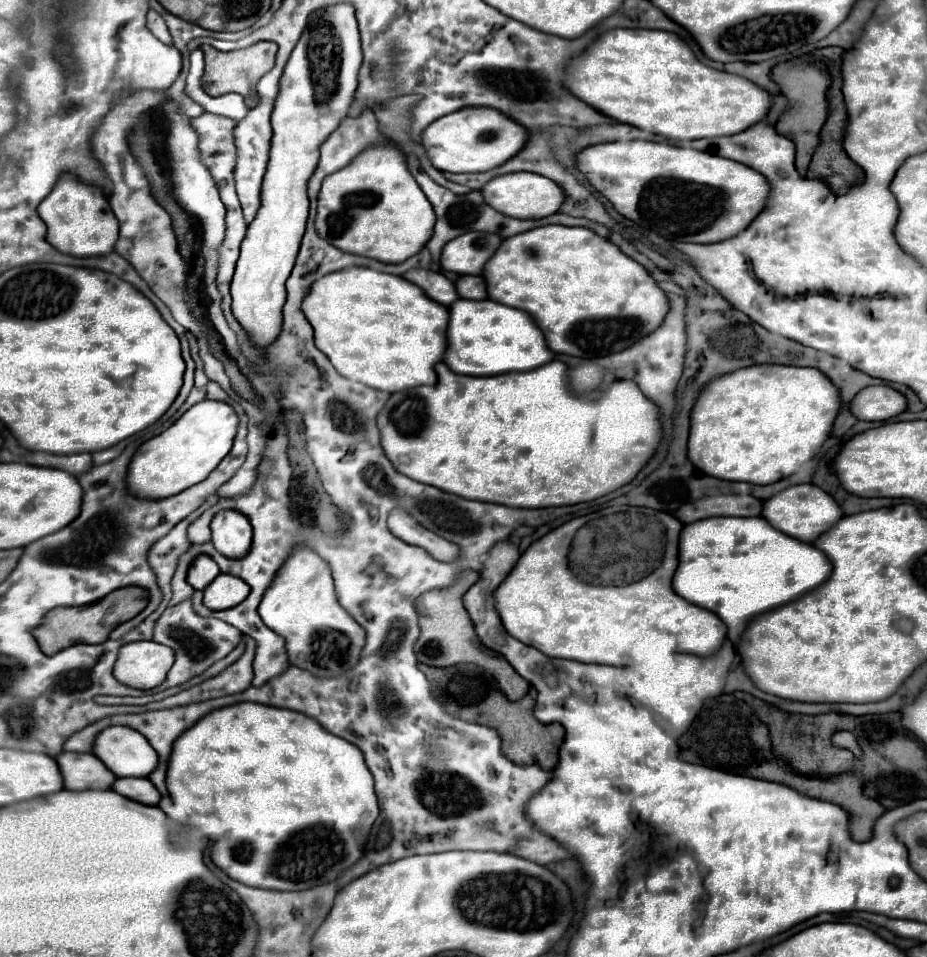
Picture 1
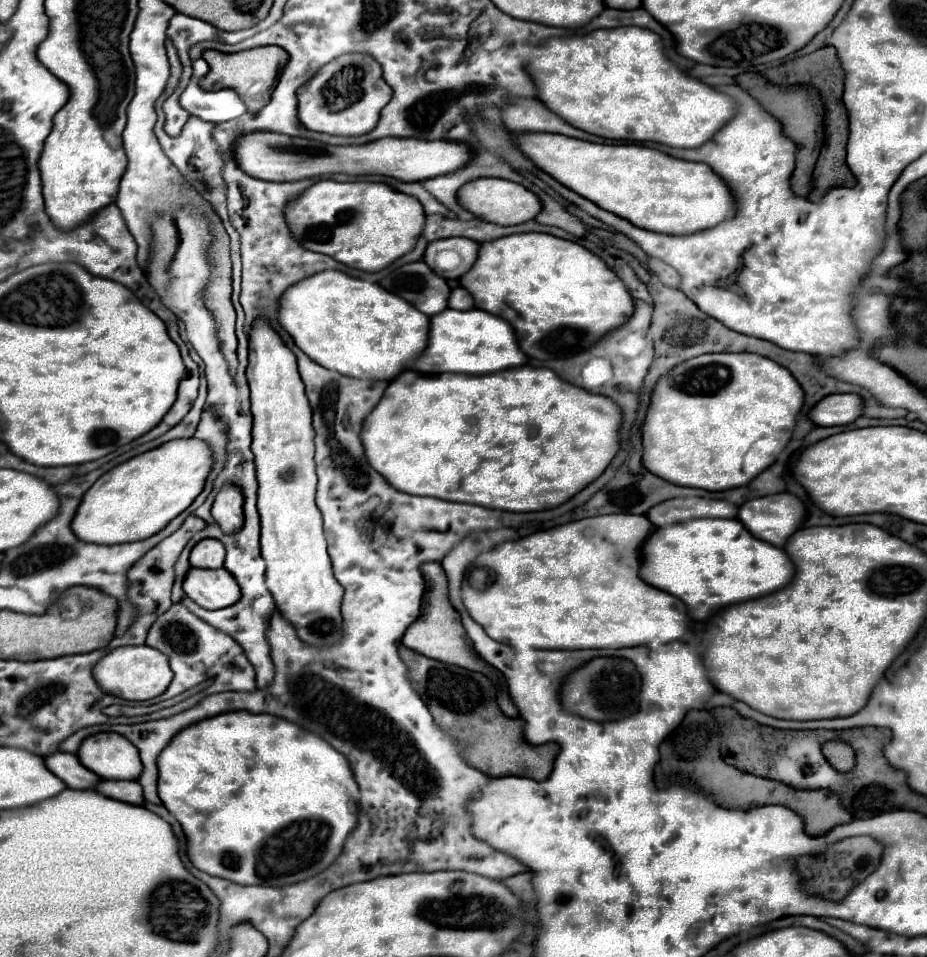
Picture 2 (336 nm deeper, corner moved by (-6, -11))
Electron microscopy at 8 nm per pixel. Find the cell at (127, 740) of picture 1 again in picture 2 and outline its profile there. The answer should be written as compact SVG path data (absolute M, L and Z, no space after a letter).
M96 733L84 739L78 751L80 763L100 775L102 779L138 779L142 773L142 763L136 747L128 743L128 739L120 733Z

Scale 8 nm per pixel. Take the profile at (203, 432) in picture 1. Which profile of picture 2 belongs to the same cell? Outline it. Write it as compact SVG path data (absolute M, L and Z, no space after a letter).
M196 437L172 439L104 473L86 491L72 519L72 527L86 543L116 545L146 539L164 529L176 515L194 503L212 467L214 453L206 441Z

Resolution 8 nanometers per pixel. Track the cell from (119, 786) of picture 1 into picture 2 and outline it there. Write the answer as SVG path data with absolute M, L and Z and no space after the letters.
M102 779L96 785L96 791L110 799L118 799L130 805L142 805L144 803L144 793L138 781L106 781Z

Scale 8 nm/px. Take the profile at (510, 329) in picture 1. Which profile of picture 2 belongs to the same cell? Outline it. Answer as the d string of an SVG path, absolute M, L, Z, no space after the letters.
M448 309L430 317L430 337L426 351L414 361L412 369L420 373L464 373L464 375L490 375L502 369L522 367L526 355L518 347L516 333L510 323L480 309L456 311Z

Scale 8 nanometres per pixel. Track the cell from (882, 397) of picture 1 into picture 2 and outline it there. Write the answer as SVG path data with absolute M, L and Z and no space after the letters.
M828 395L816 403L810 411L810 419L820 427L850 425L864 411L864 401L860 395Z

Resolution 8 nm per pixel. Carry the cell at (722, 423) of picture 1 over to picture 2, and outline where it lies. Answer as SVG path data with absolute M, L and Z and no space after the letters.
M710 353L710 355L700 355L694 359L688 359L680 365L676 365L668 375L664 375L658 385L656 385L656 401L654 401L654 393L652 393L652 403L648 409L648 417L642 429L642 441L644 441L644 465L648 471L660 475L662 479L676 483L676 485L684 485L684 487L700 487L706 491L726 491L726 489L736 489L736 487L744 487L748 485L756 475L760 475L762 471L766 471L770 465L776 463L778 455L782 453L782 449L790 443L792 433L796 429L798 423L798 415L804 407L804 391L802 387L796 383L796 379L792 377L792 373L786 367L780 367L778 363L774 363L772 359L764 359L760 355L752 355L752 353Z

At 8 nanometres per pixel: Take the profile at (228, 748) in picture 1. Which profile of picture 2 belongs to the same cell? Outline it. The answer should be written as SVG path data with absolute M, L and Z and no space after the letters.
M232 711L224 715L216 715L212 719L202 719L200 723L186 727L168 743L168 747L160 753L158 763L160 779L158 779L158 795L164 803L164 807L178 819L182 825L186 837L188 837L188 857L192 865L208 875L222 877L240 885L270 885L270 887L282 887L292 885L298 881L304 881L324 869L328 869L342 853L346 837L356 829L358 825L358 813L360 813L360 791L354 779L354 773L350 769L350 763L340 751L336 751L328 741L320 739L320 735L302 729L300 725L292 721L284 721L280 717L268 715L268 713L248 713L248 711Z

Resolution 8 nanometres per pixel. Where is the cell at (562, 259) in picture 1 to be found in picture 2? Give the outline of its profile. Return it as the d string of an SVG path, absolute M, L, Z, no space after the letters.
M520 233L480 245L480 259L460 279L476 301L476 307L506 319L518 337L520 349L534 359L566 359L590 349L604 335L622 327L634 313L634 299L624 281L586 247L546 233Z

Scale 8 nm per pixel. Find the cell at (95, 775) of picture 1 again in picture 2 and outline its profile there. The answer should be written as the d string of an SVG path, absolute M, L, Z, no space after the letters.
M54 753L50 757L44 759L46 761L46 767L56 775L60 777L66 787L70 789L94 789L96 783L100 781L100 777L92 771L88 771L84 765L80 765L78 757L72 755L72 753Z

